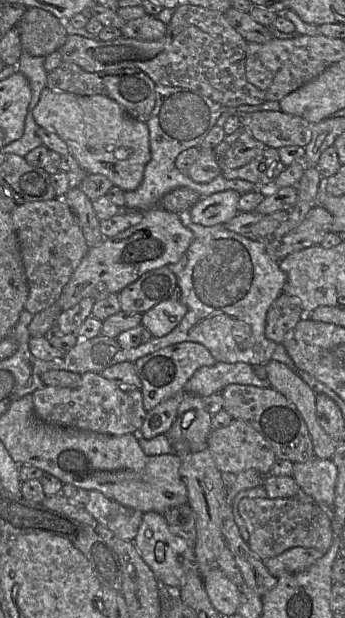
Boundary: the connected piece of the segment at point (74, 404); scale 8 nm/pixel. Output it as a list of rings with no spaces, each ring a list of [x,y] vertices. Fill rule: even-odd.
[[[94,372],[83,373],[77,388],[45,386],[31,395],[35,413],[43,422],[111,436],[137,435],[148,413],[141,390],[125,391]]]

